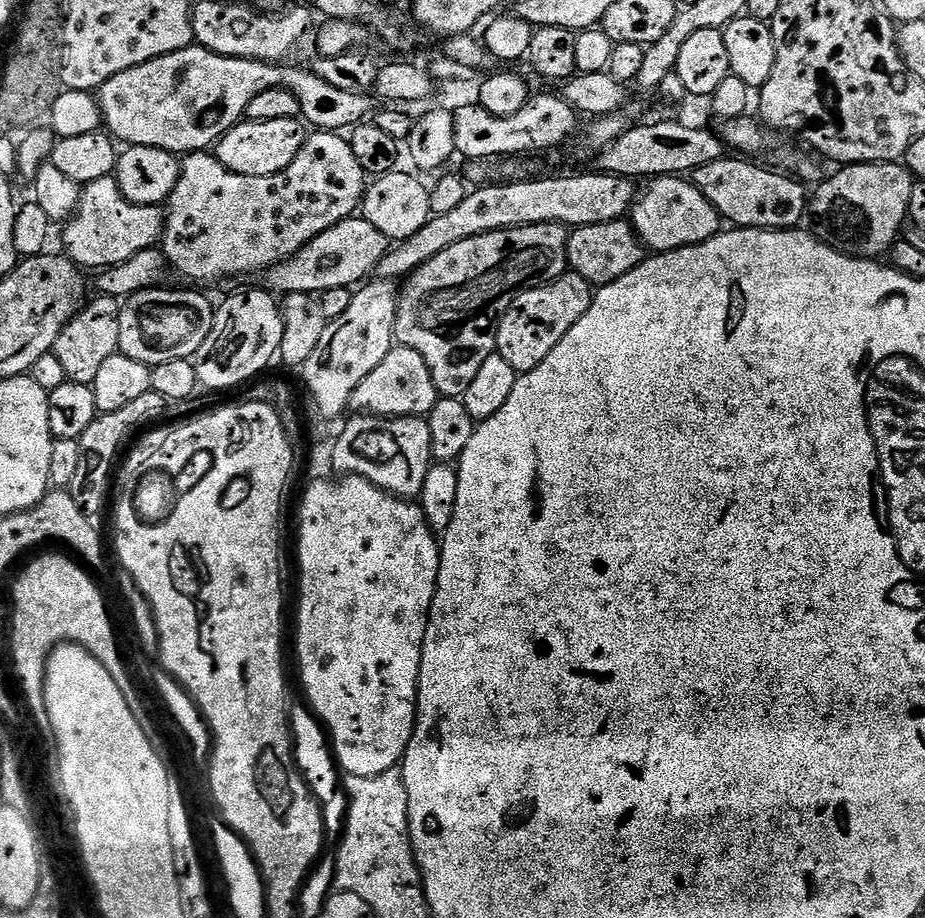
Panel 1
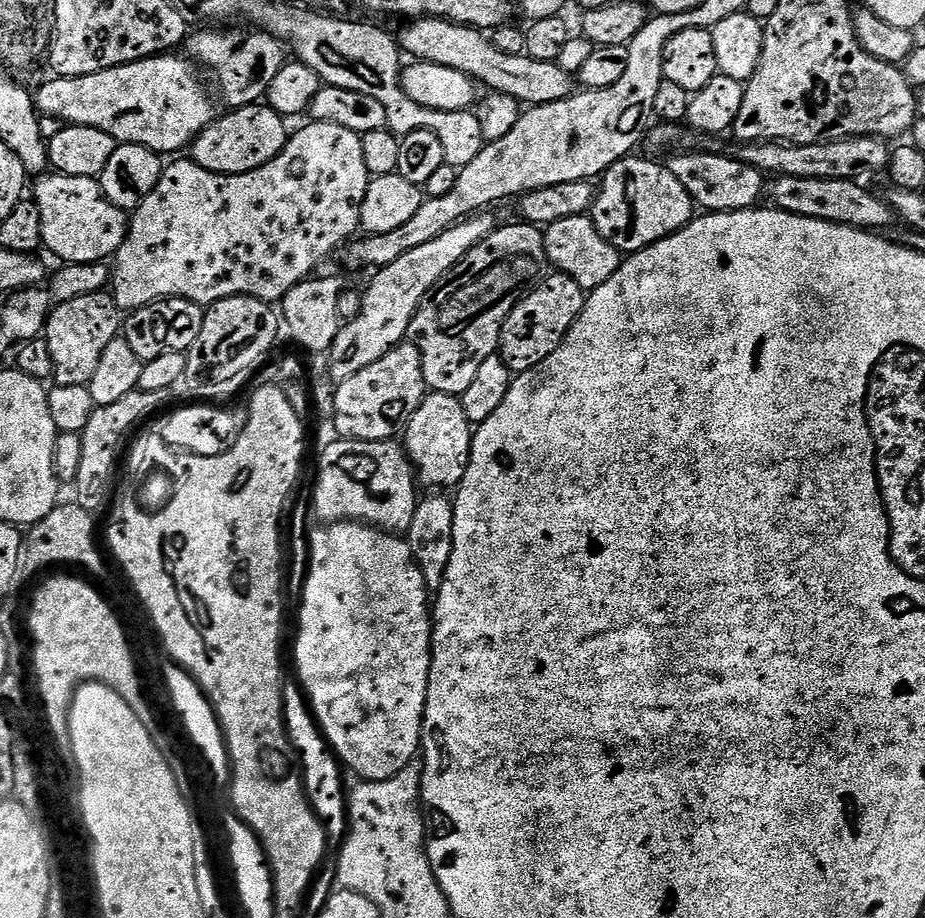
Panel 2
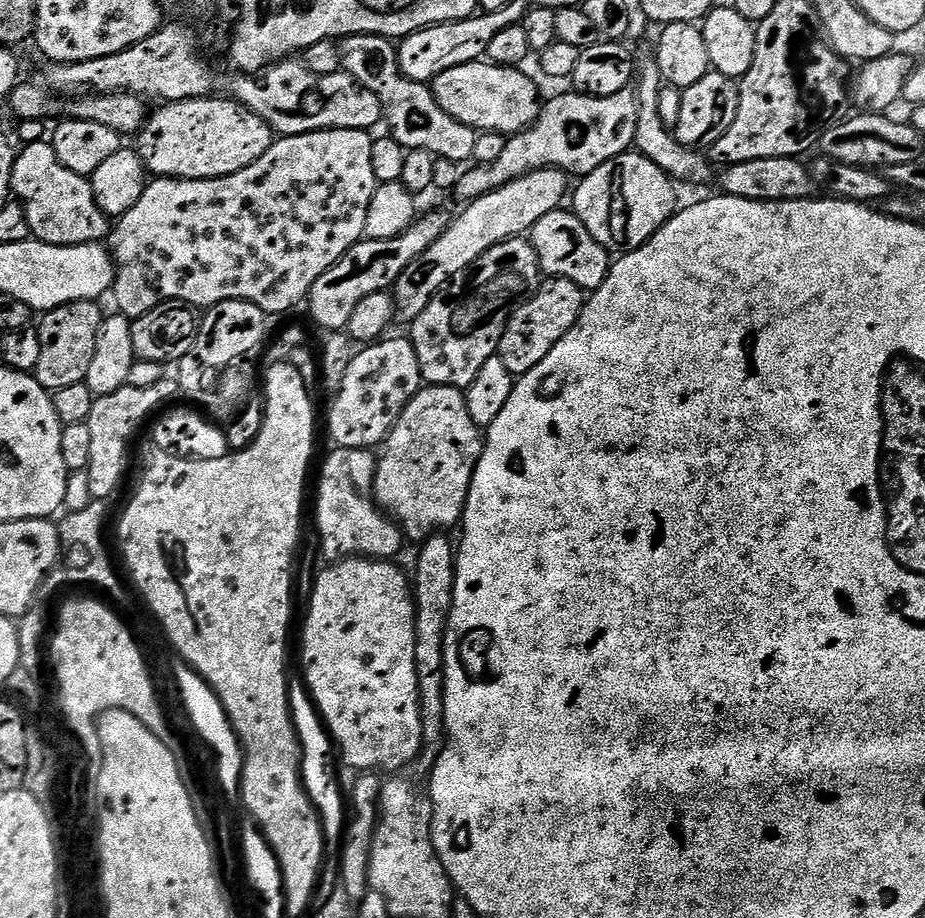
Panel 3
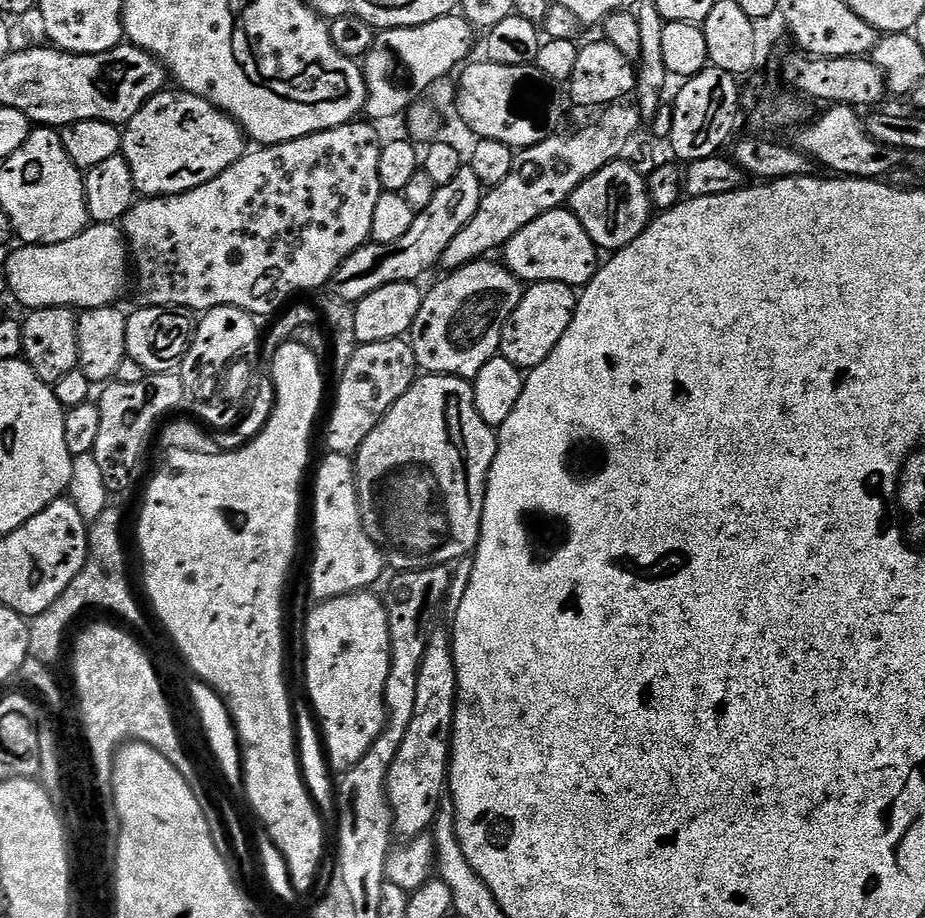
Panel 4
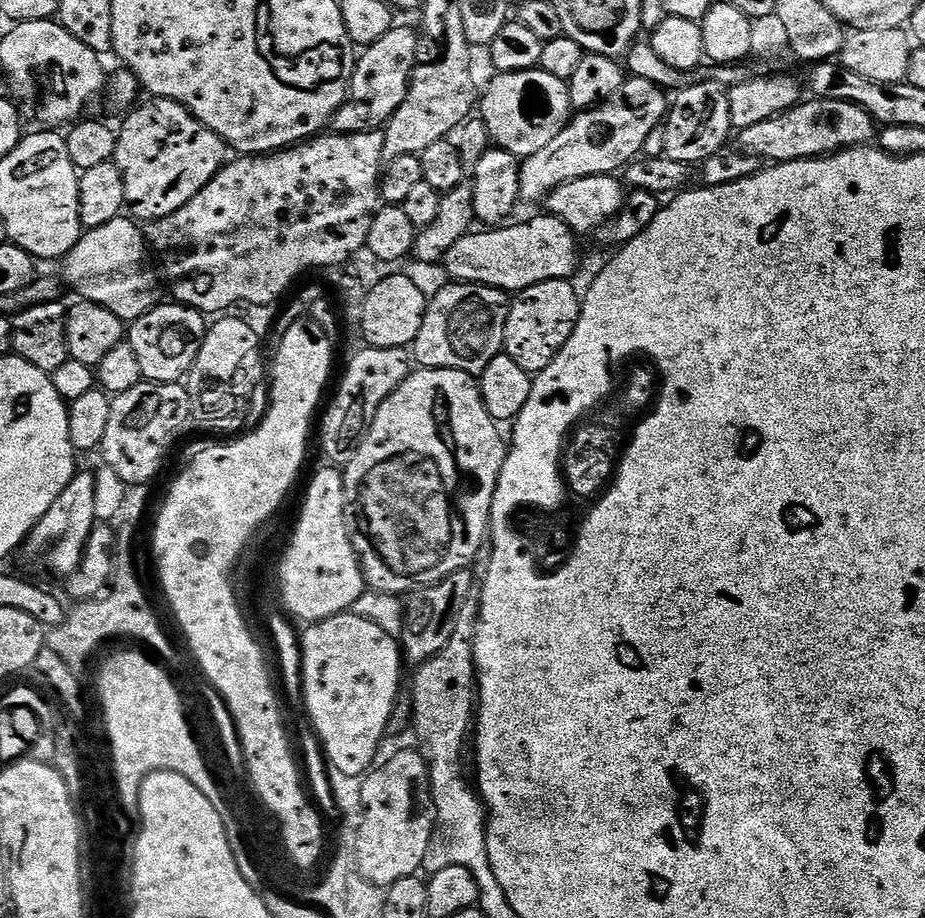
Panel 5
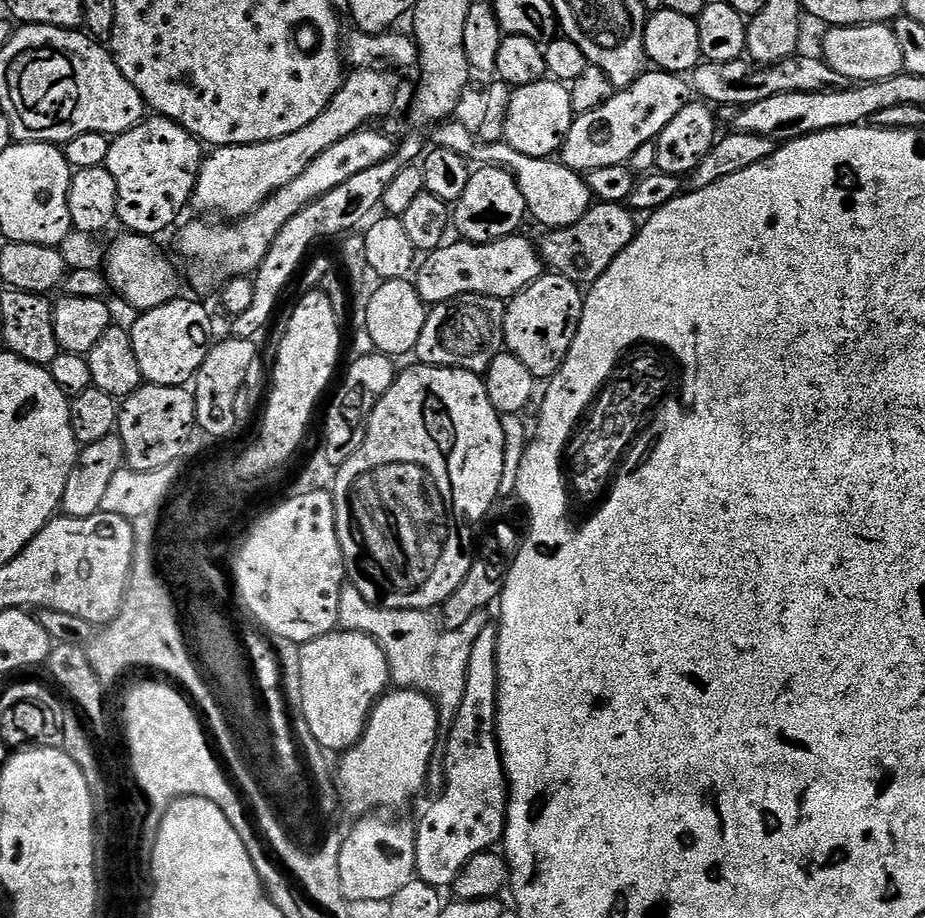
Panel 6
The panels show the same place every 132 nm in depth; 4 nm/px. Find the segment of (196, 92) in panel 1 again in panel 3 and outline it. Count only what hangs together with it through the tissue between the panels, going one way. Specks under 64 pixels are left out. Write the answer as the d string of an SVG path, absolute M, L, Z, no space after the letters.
M17 83L14 91L8 95L6 107L16 115L17 121L42 120L47 121L48 116L59 117L60 111L64 108L63 115L74 120L85 120L86 122L98 122L102 126L110 126L110 130L119 132L121 137L128 138L128 135L139 133L144 126L146 111L144 112L145 101L138 96L132 96L128 92L109 92L107 94L80 94L75 98L68 98L63 104L61 97L55 91L49 90L43 83L24 84Z

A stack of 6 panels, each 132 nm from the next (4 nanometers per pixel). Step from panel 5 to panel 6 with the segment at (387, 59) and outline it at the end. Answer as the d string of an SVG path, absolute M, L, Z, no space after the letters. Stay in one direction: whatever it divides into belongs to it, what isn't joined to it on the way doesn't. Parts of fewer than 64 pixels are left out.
M358 68L349 71L334 98L302 130L286 134L286 138L274 138L261 144L231 144L229 148L216 148L203 157L196 188L192 191L191 207L197 208L204 218L219 218L224 222L243 220L255 208L261 208L278 190L282 190L322 150L330 150L334 142L342 142L350 134L367 129L371 120L384 116L396 104L396 84L387 71L375 68Z

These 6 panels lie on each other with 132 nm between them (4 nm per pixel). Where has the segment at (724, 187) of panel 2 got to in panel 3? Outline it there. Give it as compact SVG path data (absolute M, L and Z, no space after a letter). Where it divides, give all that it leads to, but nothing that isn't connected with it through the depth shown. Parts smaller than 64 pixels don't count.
M648 58L645 64L641 63L638 68L638 83L635 85L636 101L638 102L638 130L636 131L635 151L641 152L654 166L658 166L665 174L671 176L673 181L684 184L708 184L713 183L714 171L707 155L695 148L687 148L676 139L673 129L663 124L662 117L658 112L658 98L662 87L660 71L655 59Z

